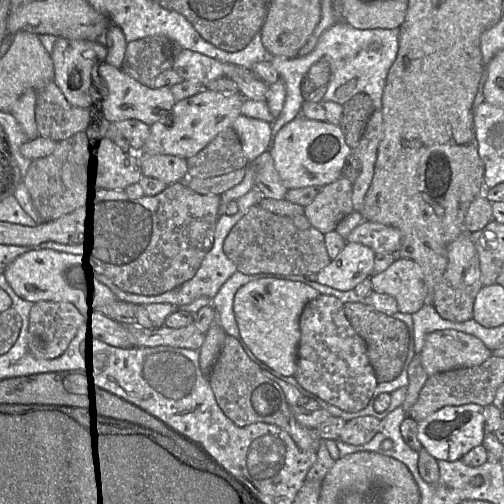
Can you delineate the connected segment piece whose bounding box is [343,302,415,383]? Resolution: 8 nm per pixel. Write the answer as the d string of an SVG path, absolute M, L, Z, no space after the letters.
M347 302L343 304L345 315L355 332L364 340L367 355L374 370L378 383L395 379L404 364L410 364L413 359L413 335L408 326L392 315L379 312L374 307L362 302Z

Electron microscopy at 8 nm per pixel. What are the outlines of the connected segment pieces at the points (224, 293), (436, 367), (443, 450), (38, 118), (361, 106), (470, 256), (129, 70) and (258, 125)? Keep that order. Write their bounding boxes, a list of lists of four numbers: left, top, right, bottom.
[[212,271,276,345],[420,329,491,376],[418,404,485,462],[35,82,99,142],[339,93,374,150],[431,230,482,320],[123,35,183,87],[232,114,272,164]]

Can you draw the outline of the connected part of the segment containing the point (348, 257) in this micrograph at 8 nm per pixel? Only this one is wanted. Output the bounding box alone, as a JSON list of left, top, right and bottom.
[316,242,375,290]

